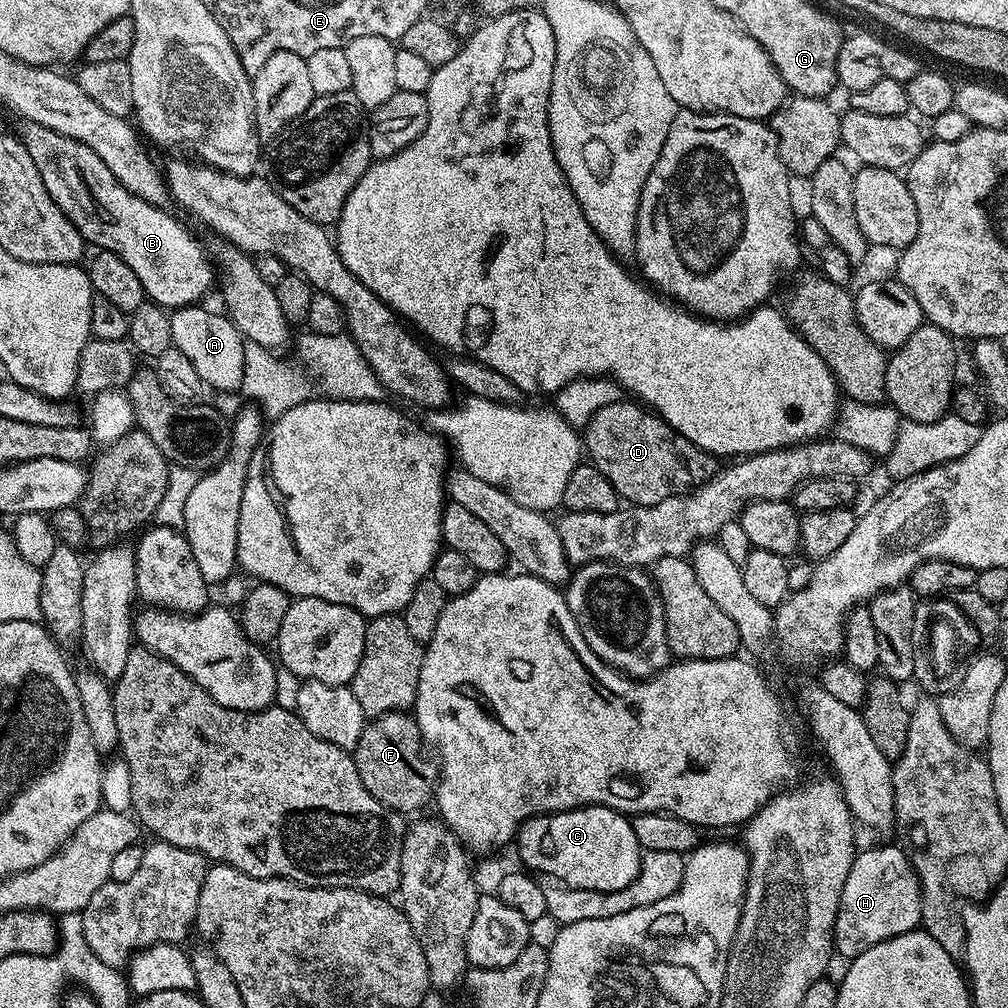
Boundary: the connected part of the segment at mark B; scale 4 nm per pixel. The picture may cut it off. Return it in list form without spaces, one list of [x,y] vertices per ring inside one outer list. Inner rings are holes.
[[[27,122],[20,126],[18,139],[30,154],[34,166],[38,166],[46,194],[50,194],[58,210],[70,218],[84,241],[91,247],[93,244],[93,249],[118,254],[118,258],[134,270],[151,303],[175,310],[203,301],[200,299],[212,288],[212,268],[199,238],[182,221],[164,212],[168,210],[161,205],[130,194],[90,146],[46,126]]]

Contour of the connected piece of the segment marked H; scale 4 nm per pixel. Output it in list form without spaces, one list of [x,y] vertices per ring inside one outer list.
[[[884,844],[881,848],[868,848],[857,851],[854,862],[850,866],[850,874],[846,874],[846,886],[842,886],[842,898],[838,902],[838,914],[832,931],[832,943],[835,955],[845,956],[851,962],[858,954],[870,950],[870,946],[878,946],[878,942],[886,942],[886,938],[894,938],[903,932],[914,932],[921,927],[920,911],[920,878],[911,859],[900,848],[892,844]]]

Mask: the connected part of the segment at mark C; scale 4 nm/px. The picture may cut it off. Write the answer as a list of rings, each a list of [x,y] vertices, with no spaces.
[[[602,804],[525,820],[516,834],[514,848],[520,851],[520,860],[525,864],[521,865],[525,869],[544,872],[540,874],[572,888],[603,892],[630,886],[640,869],[642,855],[638,838],[634,838],[631,819]]]

